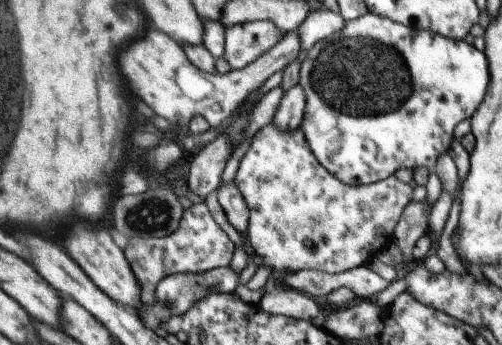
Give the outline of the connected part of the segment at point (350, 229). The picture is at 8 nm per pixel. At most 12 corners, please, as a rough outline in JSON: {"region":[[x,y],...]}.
{"region":[[302,128],[236,182],[272,271],[339,274],[394,241],[413,184],[348,185]]}

